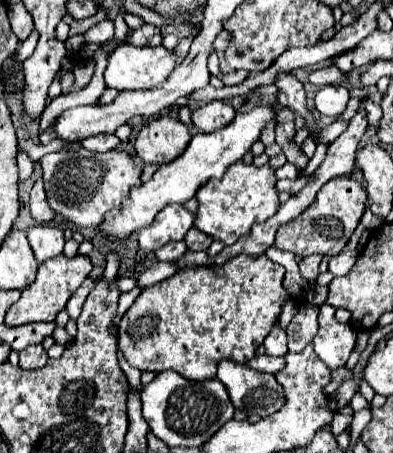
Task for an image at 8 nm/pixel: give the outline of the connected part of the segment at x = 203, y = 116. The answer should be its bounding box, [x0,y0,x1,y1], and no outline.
[191,101,235,133]

